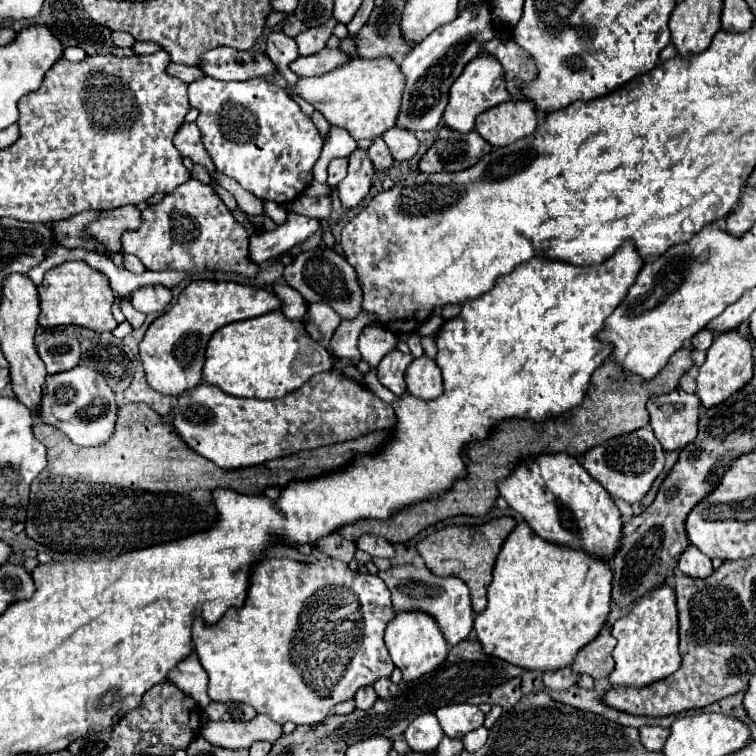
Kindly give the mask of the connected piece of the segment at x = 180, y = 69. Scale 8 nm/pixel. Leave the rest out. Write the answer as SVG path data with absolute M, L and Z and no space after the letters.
M169 64L167 72L173 74L173 76L177 76L177 78L181 78L187 84L193 82L193 80L197 80L197 78L203 78L205 76L199 66L183 66L183 64Z

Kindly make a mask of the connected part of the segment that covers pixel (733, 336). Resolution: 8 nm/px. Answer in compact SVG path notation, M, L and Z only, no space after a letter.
M737 330L727 332L727 334L719 334L711 348L707 350L707 358L703 362L703 366L699 368L699 376L697 376L697 396L701 400L701 404L705 408L717 406L719 402L727 400L731 394L735 394L737 390L741 390L753 376L753 354L751 354L751 344L739 336Z

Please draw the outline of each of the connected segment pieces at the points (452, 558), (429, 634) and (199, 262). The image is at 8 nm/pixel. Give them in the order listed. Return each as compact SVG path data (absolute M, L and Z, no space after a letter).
M503 516L503 518L495 518L487 524L481 524L477 528L467 528L467 526L447 526L427 538L423 538L421 542L417 542L417 552L421 554L421 558L425 560L425 566L437 574L437 576L457 576L461 578L469 592L471 592L471 606L473 612L479 614L485 610L487 606L487 586L491 584L491 572L493 572L493 564L495 558L505 542L505 538L511 534L511 530L515 528L515 520L511 516Z
M405 612L397 614L385 630L385 646L391 654L393 664L401 670L403 682L413 682L423 674L435 670L449 654L447 640L443 638L441 630L435 626L435 620L423 612Z
M189 178L183 186L177 186L175 192L167 194L161 202L151 204L143 210L143 224L137 230L123 234L123 252L135 254L147 270L183 270L183 272L199 272L199 270L227 270L245 276L255 276L257 266L249 262L249 236L247 230L231 216L219 194L201 184L195 178Z

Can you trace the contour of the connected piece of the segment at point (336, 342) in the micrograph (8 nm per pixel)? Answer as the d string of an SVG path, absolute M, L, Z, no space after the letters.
M360 313L355 318L347 318L339 324L333 340L331 340L331 348L335 356L345 356L349 358L353 364L361 362L361 352L357 348L357 338L361 334L361 330L368 324L375 324L377 318L370 314Z

